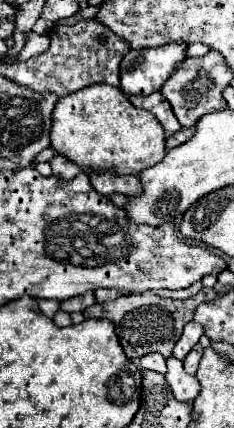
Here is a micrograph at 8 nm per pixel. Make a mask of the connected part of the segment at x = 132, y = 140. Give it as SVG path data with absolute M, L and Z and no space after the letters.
M92 85L58 99L50 129L52 147L78 163L84 171L116 169L120 175L138 175L166 155L166 133L158 119L130 103L128 95L112 85Z

